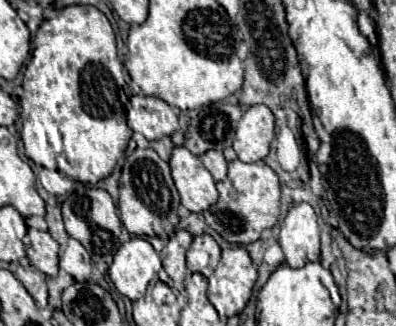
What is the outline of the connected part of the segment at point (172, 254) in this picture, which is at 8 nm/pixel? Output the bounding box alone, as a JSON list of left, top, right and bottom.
[159,230,192,292]

